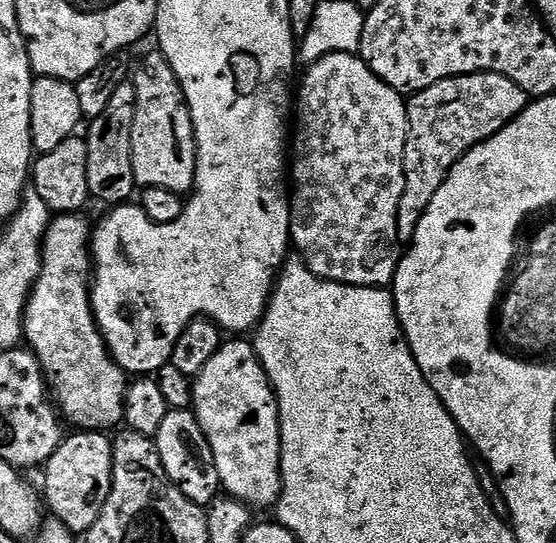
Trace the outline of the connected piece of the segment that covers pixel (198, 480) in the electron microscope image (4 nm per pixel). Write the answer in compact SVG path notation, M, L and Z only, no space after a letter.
M168 411L165 422L161 422L161 430L153 438L155 448L161 454L161 466L165 466L165 474L195 504L210 506L215 503L221 492L217 462L213 458L213 450L197 422L194 411Z

